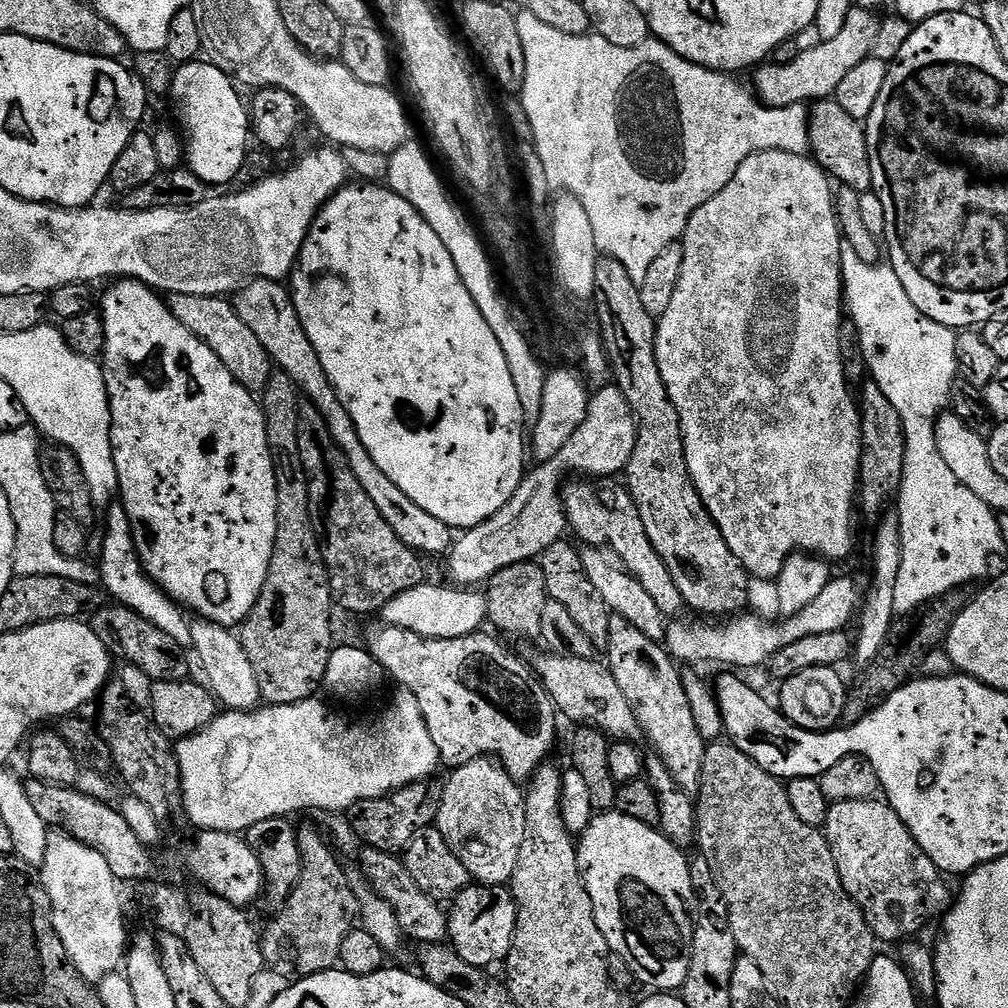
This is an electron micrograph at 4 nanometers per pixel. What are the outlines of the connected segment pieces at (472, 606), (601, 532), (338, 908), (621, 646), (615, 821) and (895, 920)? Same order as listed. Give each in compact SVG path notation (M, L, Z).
M425 582L398 594L398 598L394 598L382 609L383 623L393 628L405 628L431 640L462 638L472 632L481 631L488 619L487 595L480 590L465 590L460 586L447 587Z
M569 479L567 483L563 485L562 499L564 501L564 516L568 520L568 528L571 529L571 531L576 531L577 538L575 537L575 539L579 541L581 545L602 548L615 556L628 575L632 576L638 582L642 582L642 586L646 590L646 594L650 594L650 598L654 598L654 603L658 606L658 610L664 615L664 617L676 618L683 613L680 611L685 611L686 605L682 598L682 594L678 590L678 586L674 586L674 582L670 578L670 570L666 566L666 562L662 562L662 558L654 550L654 546L650 542L650 538L642 526L642 518L634 506L632 495L628 493L627 487L625 487L619 479Z
M300 828L296 833L298 838L298 854L302 858L302 866L300 867L300 877L292 885L291 892L288 893L288 899L283 901L280 913L273 918L268 924L268 929L263 929L262 939L260 942L260 948L264 951L264 963L266 968L270 971L274 971L276 974L280 974L282 977L295 982L298 980L305 980L310 974L318 974L319 972L329 972L332 968L337 967L340 962L340 950L342 948L342 942L346 942L346 934L350 934L354 925L358 920L358 913L360 911L360 901L356 898L356 890L353 881L348 881L348 876L344 873L344 868L340 865L339 860L332 854L331 848L327 842L324 841L324 836L316 828Z
M612 614L608 622L606 663L614 674L614 682L618 682L626 702L630 702L634 710L643 739L648 739L651 751L664 763L666 770L670 770L682 791L699 793L706 741L698 734L698 726L694 726L690 702L680 681L682 672L676 669L679 668L677 661L668 655L663 643L646 638L642 630L634 630L626 618Z
M604 810L593 815L578 840L580 872L590 894L598 930L602 930L609 949L634 970L637 981L660 994L683 989L692 957L694 916L689 901L688 904L684 901L689 899L692 890L692 869L689 857L684 856L687 855L675 848L653 825L643 824L617 810Z
M883 799L851 800L832 804L822 828L834 854L842 886L846 894L850 894L850 898L862 910L877 941L900 940L903 936L912 936L919 930L923 920L928 920L931 916L940 918L947 913L954 900L953 893L948 893L949 881L940 869L934 866L934 862L930 862L922 846L914 842L902 818L898 818L898 814L894 814L892 807Z

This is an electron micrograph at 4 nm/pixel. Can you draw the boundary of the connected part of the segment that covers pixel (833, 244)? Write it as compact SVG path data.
M770 150L770 151L769 151L769 152L755 152L755 153L754 153L754 155L753 155L753 156L751 156L751 157L750 157L750 158L746 158L746 162L742 162L742 163L741 163L741 164L740 164L740 165L739 165L739 166L738 166L738 170L737 170L737 171L736 171L736 173L735 173L735 174L734 174L734 178L730 178L730 182L729 182L729 183L728 183L728 185L727 185L727 186L725 186L725 187L724 187L724 189L722 189L722 190L721 190L721 191L720 191L720 192L719 192L719 193L718 193L718 194L714 194L714 198L710 198L710 202L706 202L706 203L705 203L705 204L703 204L703 206L701 206L701 208L700 208L700 209L698 209L698 211L696 211L696 213L695 213L695 214L694 214L694 215L693 215L693 216L692 216L692 217L691 217L691 218L690 218L690 222L689 222L689 223L688 223L688 225L687 225L687 226L686 226L686 230L685 230L685 231L684 231L684 235L683 235L683 237L682 237L682 243L683 243L683 245L684 245L684 249L683 249L683 250L682 250L682 274L678 274L678 288L677 288L677 289L676 289L676 290L674 290L674 298L673 298L673 299L671 299L671 301L670 301L670 307L668 307L668 308L667 308L667 310L666 310L666 314L662 314L662 315L661 315L661 316L659 316L659 318L658 318L658 323L657 323L657 325L656 325L656 361L657 361L657 362L658 362L658 370L659 370L659 371L660 371L660 373L661 373L661 374L662 374L662 382L663 382L663 383L664 383L664 385L665 385L665 386L666 386L666 390L667 390L667 391L668 391L668 393L669 393L669 394L670 394L670 402L674 402L674 406L675 406L675 407L676 407L676 409L677 409L677 410L678 410L678 418L679 418L679 419L680 419L680 429L681 429L681 430L682 430L682 438L683 438L683 439L684 439L684 453L685 453L685 454L686 454L686 466L687 466L687 467L688 467L688 469L689 469L689 470L690 470L690 478L691 478L691 479L692 479L692 481L693 481L693 482L694 482L694 486L695 486L695 487L696 487L696 489L697 489L697 490L698 490L698 494L699 494L699 495L700 495L700 497L701 497L701 498L702 498L702 502L703 502L703 503L704 503L704 505L705 505L705 506L706 506L706 510L707 510L707 511L708 511L708 513L709 513L709 514L710 514L710 515L712 515L712 517L713 517L713 518L714 518L714 522L715 522L715 523L716 523L716 525L717 525L717 526L718 526L718 530L722 530L722 538L726 538L726 546L730 546L730 550L731 550L731 551L732 551L732 552L733 552L733 554L734 554L734 555L735 555L735 556L737 556L737 558L738 558L738 559L739 559L739 560L740 560L740 561L741 561L741 562L742 562L742 566L743 566L743 567L744 567L744 569L746 569L746 571L748 571L748 574L749 574L749 577L752 577L752 578L755 578L755 579L757 579L757 580L771 580L771 581L775 581L775 579L776 579L776 577L777 577L777 576L779 576L779 574L780 574L780 571L781 571L781 570L782 570L782 566L783 566L783 565L784 565L784 563L785 563L785 562L786 562L786 561L787 561L787 560L788 560L788 557L789 557L789 556L791 556L791 555L793 555L793 554L796 554L796 553L799 553L799 552L801 552L801 553L804 553L804 554L815 554L815 555L817 555L817 556L819 556L819 557L821 557L821 558L823 558L823 559L825 559L825 560L827 560L827 561L829 561L829 562L835 562L835 560L844 560L844 559L846 559L846 558L847 558L847 556L848 556L848 554L849 554L849 553L850 553L850 552L851 552L851 550L852 550L852 508L853 508L853 512L854 512L854 505L855 505L855 504L856 504L856 503L857 503L857 500L858 500L858 481L859 481L859 479L860 479L860 405L859 405L859 403L858 403L858 400L857 400L857 397L856 397L856 396L855 396L855 395L854 395L854 392L853 392L853 389L852 389L852 392L851 392L851 390L850 390L850 389L848 389L848 388L851 388L851 387L850 387L850 382L849 382L849 380L848 380L848 379L847 379L847 378L845 378L845 377L844 377L844 367L843 367L843 366L842 366L842 350L841 350L841 349L840 349L840 321L841 321L841 319L842 319L842 301L843 301L843 299L844 299L844 275L843 275L843 274L842 274L842 270L841 270L841 269L840 269L840 245L841 245L841 243L842 243L842 237L841 237L841 234L840 234L840 222L839 222L839 220L837 220L837 218L836 218L836 205L835 205L835 203L834 203L834 184L833 184L833 181L832 181L832 180L831 180L831 179L830 179L830 177L829 177L829 175L828 175L828 173L827 173L827 172L825 172L825 171L824 171L824 169L823 169L823 168L821 168L821 167L820 167L820 165L819 165L819 164L817 164L817 163L816 163L816 161L815 161L815 159L812 159L812 158L809 158L809 157L808 157L808 156L807 156L807 155L802 155L802 156L799 156L799 155L798 155L798 154L790 154L790 153L789 153L789 152L783 152L783 151L782 151L782 150Z

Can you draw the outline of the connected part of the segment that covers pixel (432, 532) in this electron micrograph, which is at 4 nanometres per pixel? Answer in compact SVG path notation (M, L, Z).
M253 278L235 293L234 303L238 318L242 318L242 322L246 322L246 326L250 326L250 331L258 338L258 342L262 342L273 365L279 371L285 372L295 382L297 393L303 399L309 400L320 411L326 422L326 430L330 430L330 438L334 438L334 442L346 458L350 470L354 470L354 478L358 478L362 490L366 490L366 495L370 497L370 502L374 502L378 514L382 514L382 518L386 518L390 530L394 530L394 534L398 534L398 538L402 538L404 545L407 548L413 548L417 554L423 554L425 557L440 555L443 557L454 543L453 529L448 528L446 522L438 522L438 518L434 518L434 514L426 514L426 510L422 510L422 506L418 506L418 502L406 498L406 494L402 494L402 490L398 490L398 486L394 486L394 482L390 482L390 478L386 478L386 474L382 474L378 462L374 462L374 458L370 458L370 450L366 450L366 446L362 446L362 442L358 438L358 430L352 425L350 414L346 414L346 406L342 406L342 398L338 398L330 378L326 378L326 369L323 368L322 362L318 362L318 354L314 350L314 346L310 346L310 338L306 338L306 330L302 330L302 322L298 318L298 310L292 301L291 291L283 283Z

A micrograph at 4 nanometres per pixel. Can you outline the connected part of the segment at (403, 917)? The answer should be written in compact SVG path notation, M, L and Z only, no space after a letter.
M365 847L364 857L360 864L364 867L363 879L368 881L373 893L378 895L396 910L396 917L400 923L400 931L405 937L416 940L417 945L442 944L448 940L448 914L437 897L426 894L414 878L406 870L403 859L391 852L383 852L377 848Z

